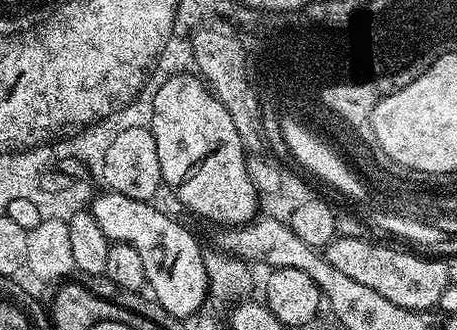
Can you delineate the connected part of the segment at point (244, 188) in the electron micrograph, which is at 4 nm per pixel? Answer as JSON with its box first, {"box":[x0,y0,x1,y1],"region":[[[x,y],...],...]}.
{"box":[149,73,260,225],"region":[[[190,73],[191,75],[171,75],[164,83],[160,82],[155,87],[153,94],[150,96],[149,103],[151,101],[151,120],[149,120],[149,126],[153,137],[157,141],[157,158],[161,160],[161,173],[163,174],[163,182],[166,190],[171,190],[175,194],[175,199],[183,207],[188,207],[195,215],[200,215],[203,219],[208,219],[211,223],[223,223],[219,225],[242,225],[244,223],[251,222],[256,218],[257,212],[255,211],[259,207],[260,196],[255,190],[253,181],[249,177],[247,172],[247,151],[243,148],[243,142],[241,137],[237,133],[237,128],[233,126],[233,121],[229,117],[229,113],[225,109],[225,105],[221,105],[221,101],[211,92],[211,88],[203,82],[202,78],[198,74]]]}

